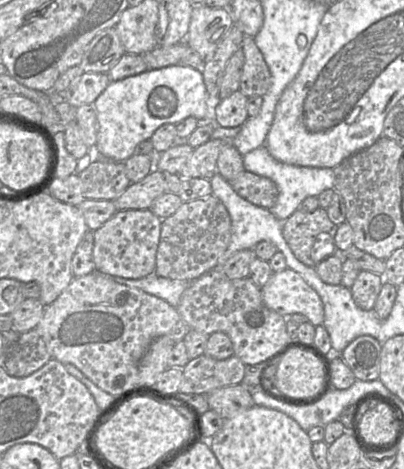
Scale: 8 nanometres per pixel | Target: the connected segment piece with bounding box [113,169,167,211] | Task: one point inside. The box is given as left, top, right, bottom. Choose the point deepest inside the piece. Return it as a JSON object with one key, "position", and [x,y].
{"position":[140,195]}

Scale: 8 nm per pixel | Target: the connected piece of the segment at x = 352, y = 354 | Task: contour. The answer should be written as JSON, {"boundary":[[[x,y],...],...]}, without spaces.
{"boundary":[[[362,335],[349,343],[339,356],[354,373],[357,381],[379,379],[382,344],[370,335]]]}

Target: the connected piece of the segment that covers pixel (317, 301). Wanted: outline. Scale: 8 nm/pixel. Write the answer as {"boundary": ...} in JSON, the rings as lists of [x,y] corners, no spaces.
{"boundary":[[[296,271],[274,272],[261,288],[267,308],[283,316],[302,314],[316,326],[323,325],[324,307],[319,294]]]}

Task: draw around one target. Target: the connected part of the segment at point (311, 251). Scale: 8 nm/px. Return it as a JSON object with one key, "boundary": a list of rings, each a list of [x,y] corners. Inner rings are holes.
{"boundary":[[[298,208],[283,221],[283,236],[295,257],[310,267],[333,255],[338,225],[333,223],[326,209],[312,212]]]}

